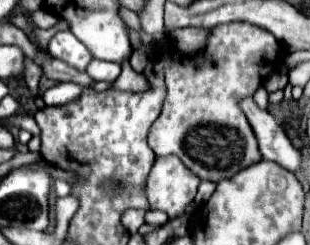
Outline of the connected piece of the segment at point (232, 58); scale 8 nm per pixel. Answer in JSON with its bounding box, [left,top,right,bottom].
[149,21,283,183]

